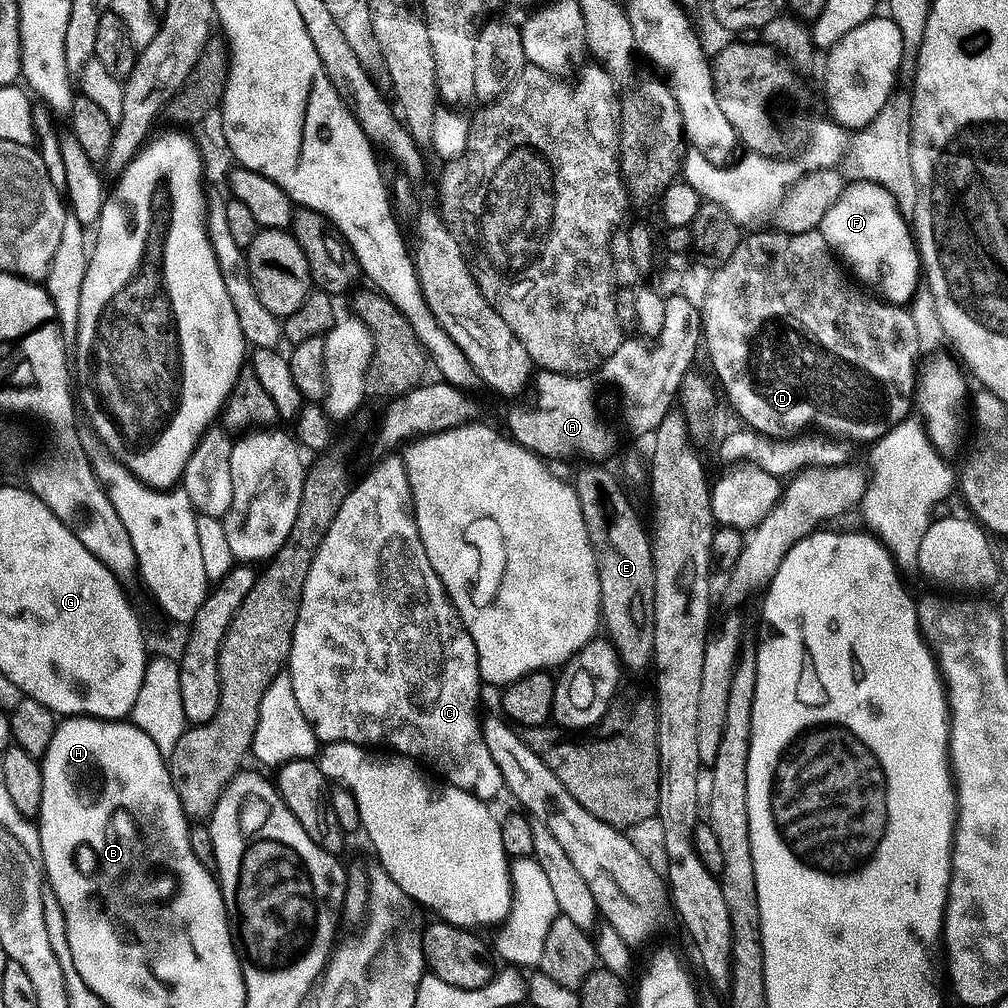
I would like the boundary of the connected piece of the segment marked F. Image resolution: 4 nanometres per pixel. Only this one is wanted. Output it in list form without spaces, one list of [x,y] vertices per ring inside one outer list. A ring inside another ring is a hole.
[[[849,183],[844,196],[822,219],[818,231],[825,236],[837,257],[847,265],[851,275],[861,285],[867,286],[890,304],[908,306],[916,299],[922,288],[920,249],[916,245],[914,228],[909,217],[899,208],[899,202],[890,190],[874,183]]]

